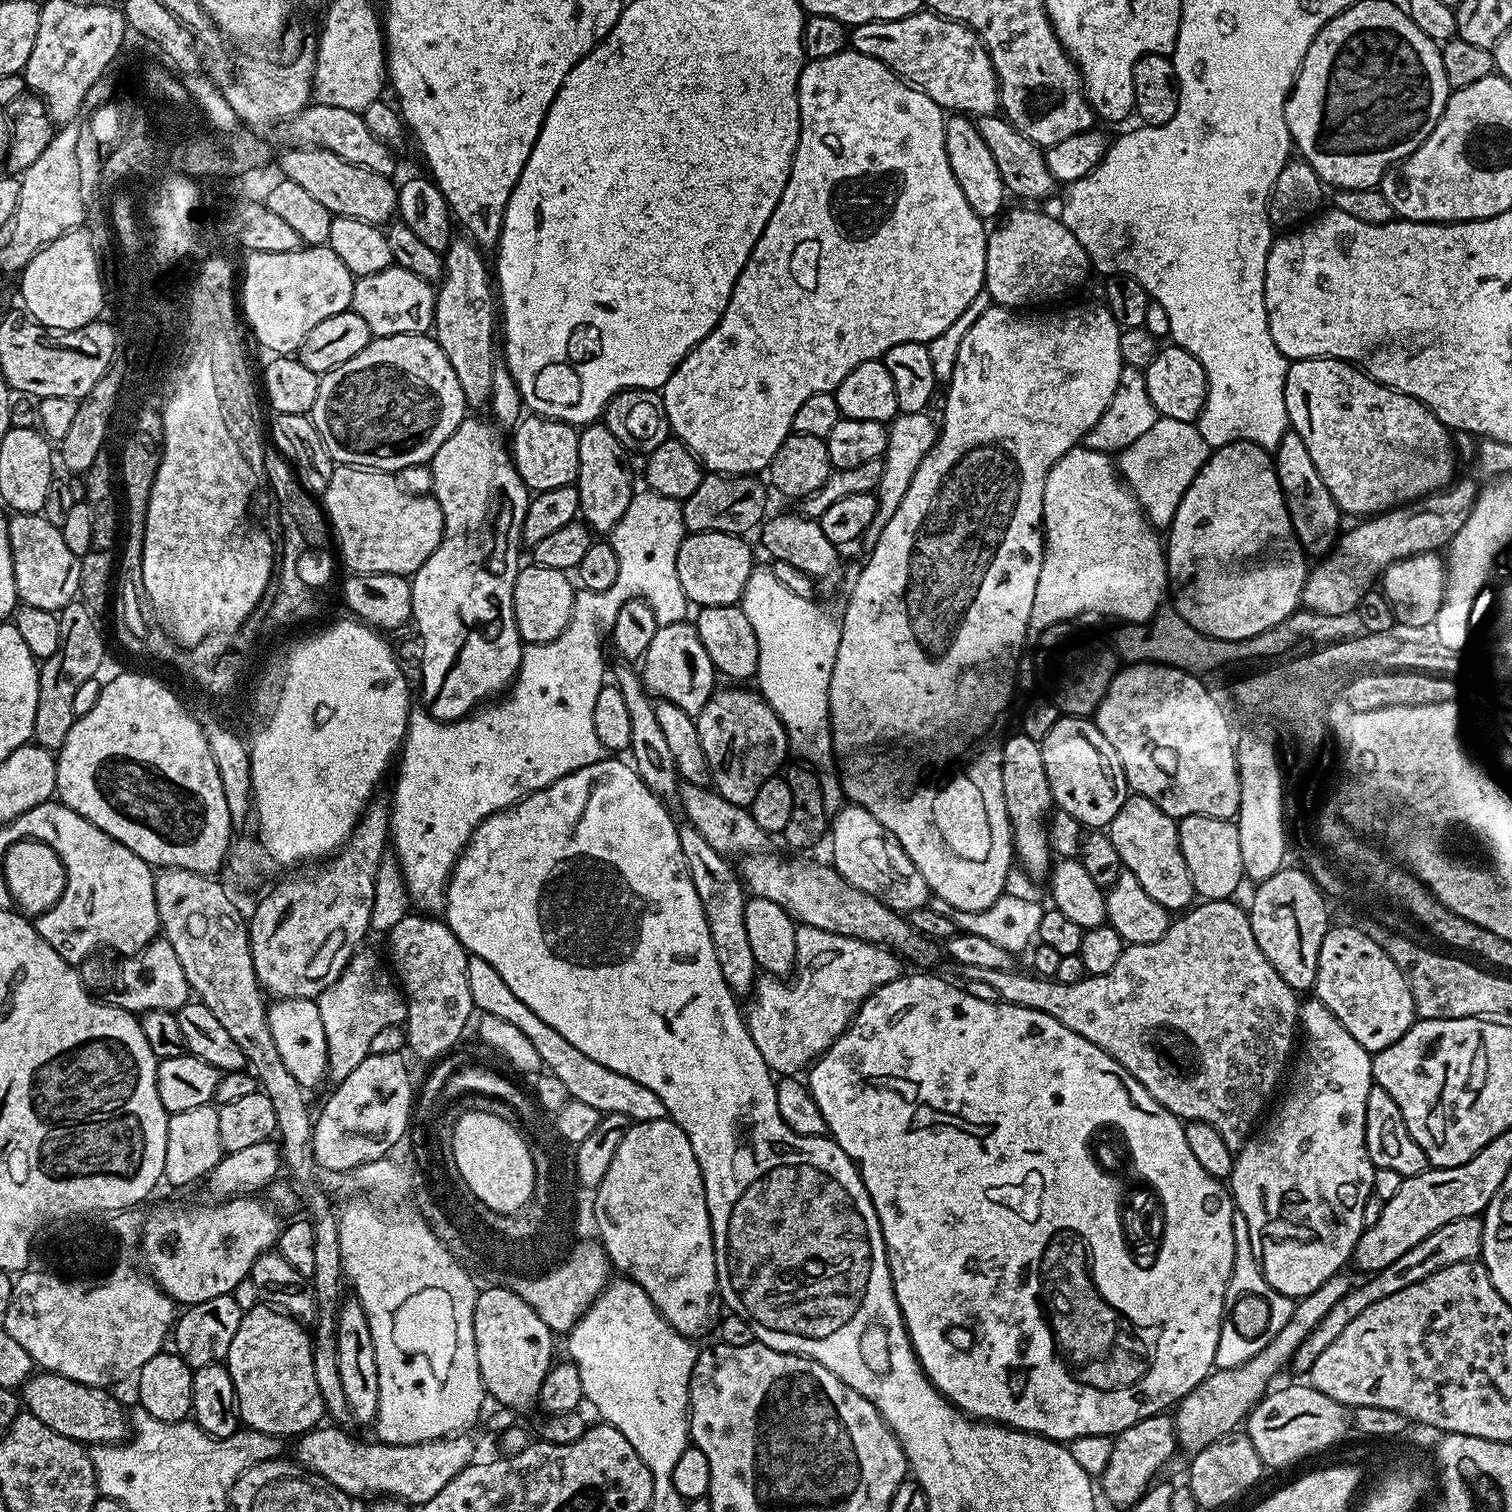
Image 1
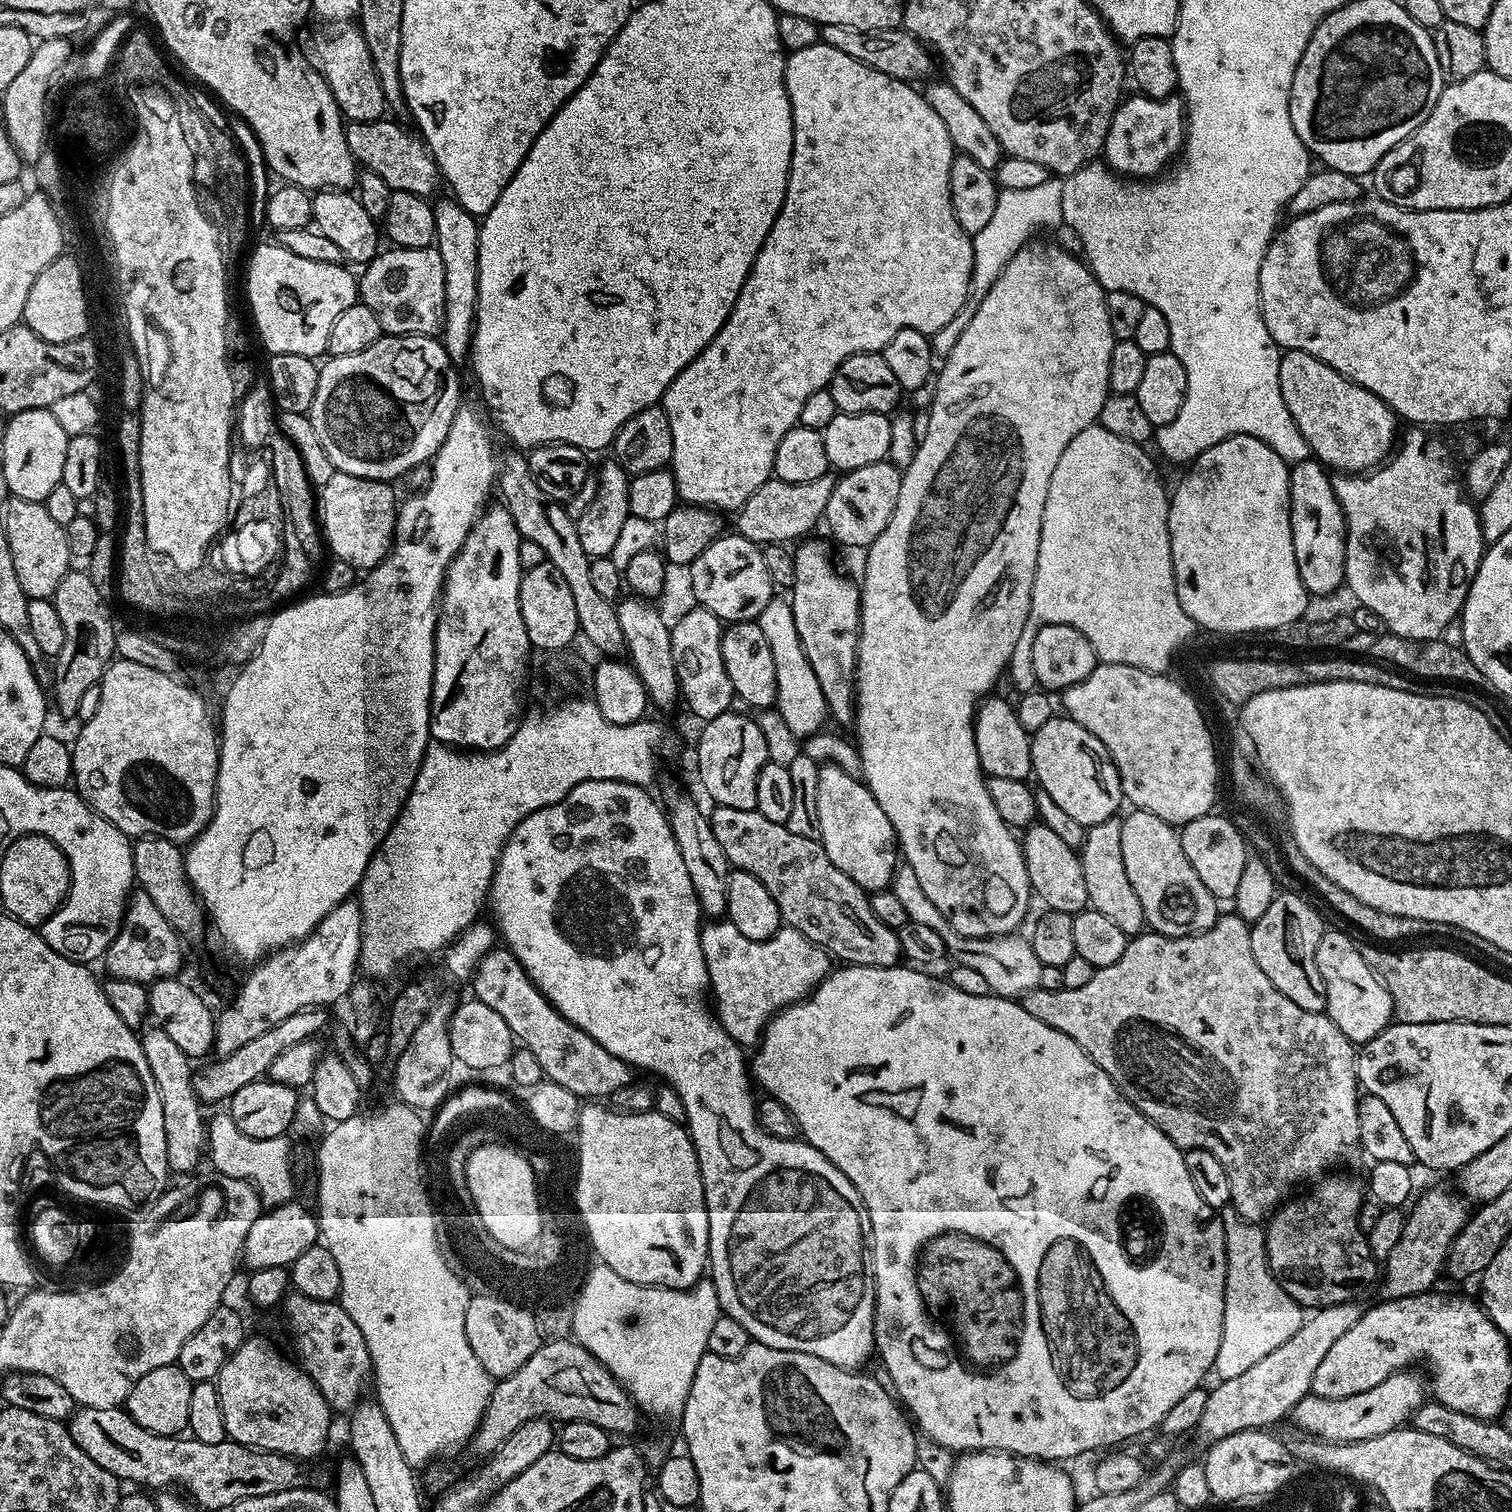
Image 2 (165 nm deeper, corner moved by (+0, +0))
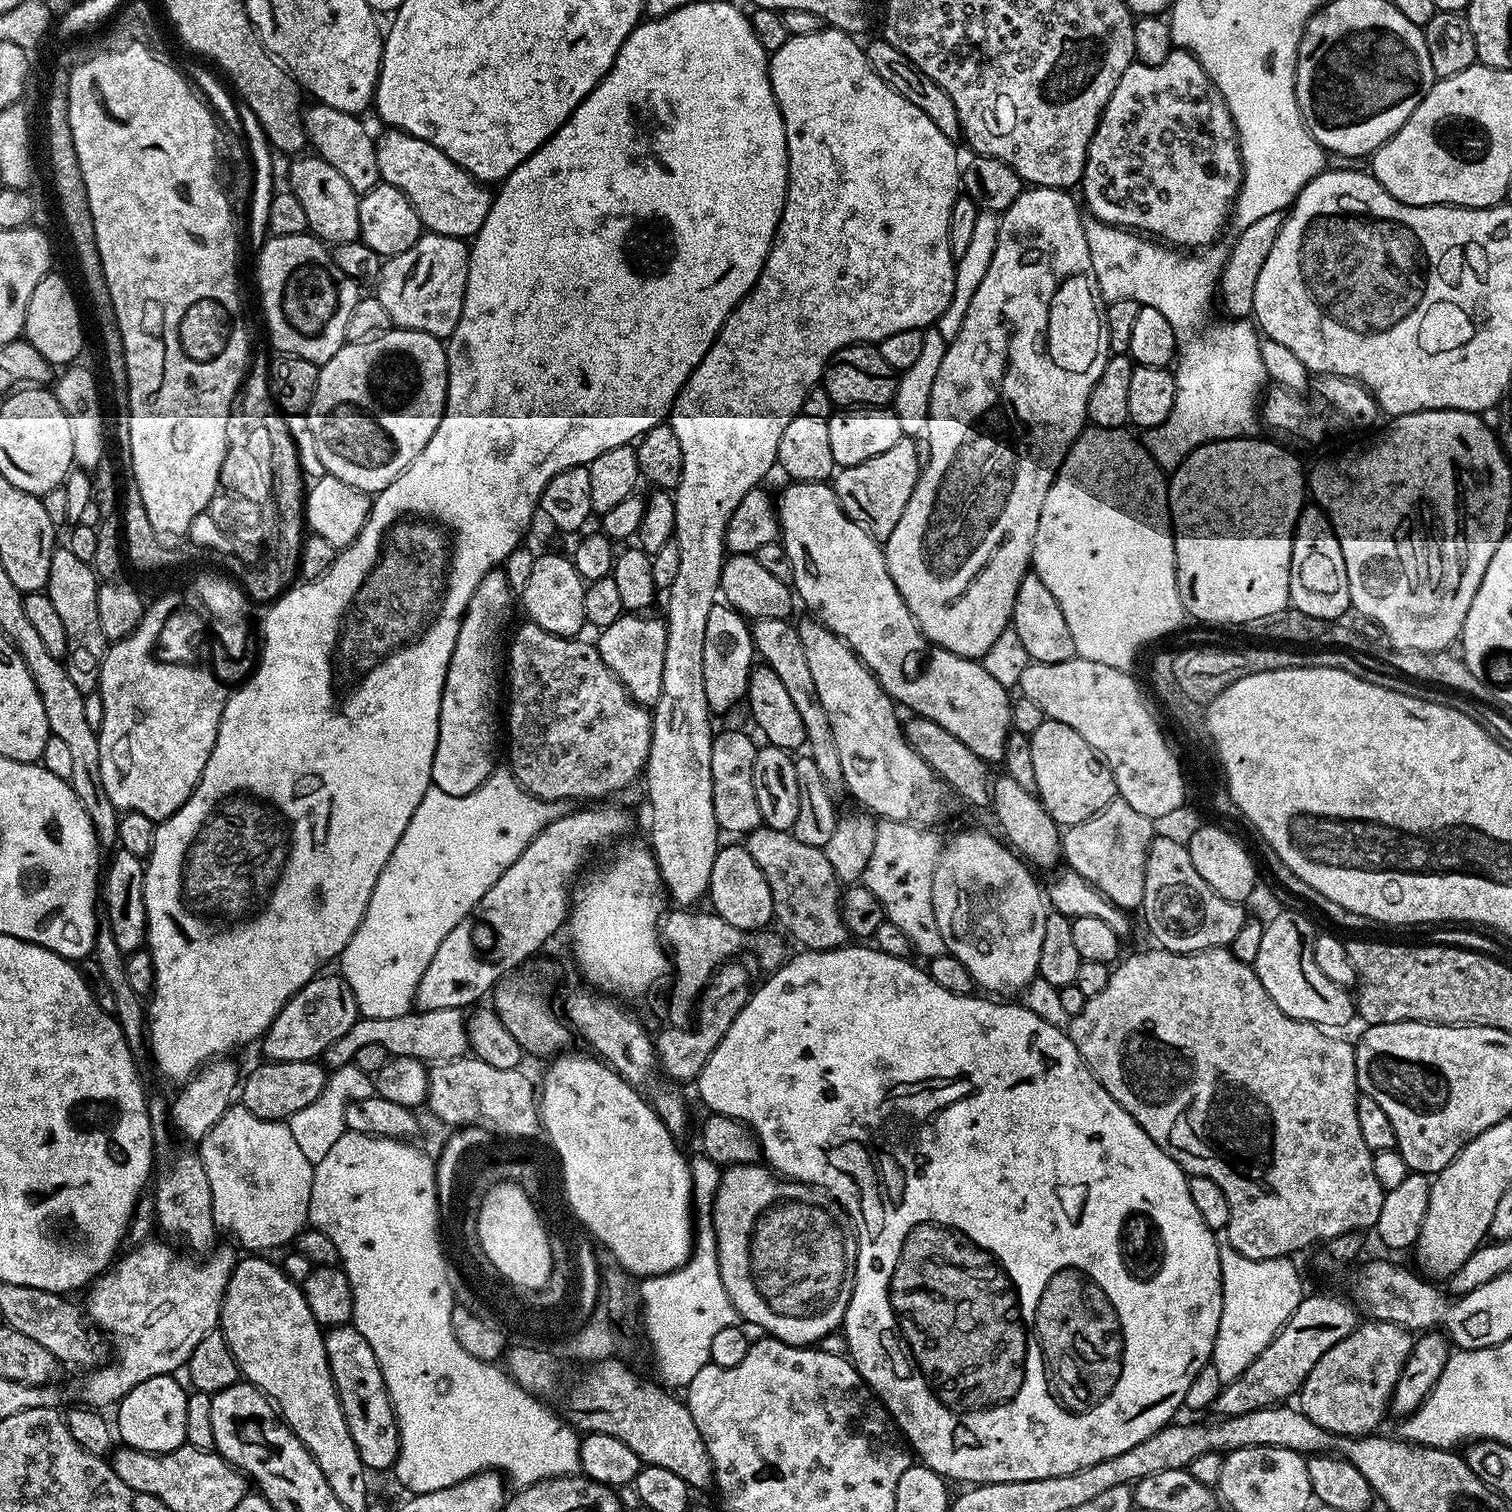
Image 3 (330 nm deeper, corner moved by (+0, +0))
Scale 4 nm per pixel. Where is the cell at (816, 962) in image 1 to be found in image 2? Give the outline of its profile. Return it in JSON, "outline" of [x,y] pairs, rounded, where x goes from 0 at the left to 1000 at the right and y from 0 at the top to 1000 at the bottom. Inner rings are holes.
{"outline":[[[476,607],[464,613],[463,622],[464,631],[467,634],[472,671],[480,681],[480,684],[483,684],[483,687],[485,687],[485,689],[493,694],[499,694],[502,691],[505,681],[513,670],[522,664],[526,664],[533,659],[536,659],[537,655],[552,640],[551,633],[548,632],[546,628],[536,623],[533,618],[528,618],[528,615],[521,612],[517,612],[509,620],[499,622],[493,620],[493,618],[488,618],[488,612],[483,611],[481,607]]]}

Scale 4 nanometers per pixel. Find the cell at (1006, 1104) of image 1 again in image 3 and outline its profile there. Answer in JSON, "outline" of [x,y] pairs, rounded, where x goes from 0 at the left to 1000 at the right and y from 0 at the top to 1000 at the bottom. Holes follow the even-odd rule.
{"outline":[[[563,623],[558,627],[550,627],[538,630],[529,628],[526,633],[519,634],[505,651],[501,653],[495,659],[493,665],[483,676],[483,681],[475,689],[472,697],[464,705],[463,711],[459,715],[459,719],[463,722],[463,728],[471,737],[482,738],[494,743],[500,749],[505,767],[507,772],[519,780],[527,780],[531,783],[537,783],[544,786],[550,793],[554,794],[561,803],[566,818],[566,845],[560,864],[557,880],[561,888],[560,899],[563,899],[569,911],[573,914],[577,921],[582,925],[585,932],[590,936],[590,940],[595,945],[601,958],[606,960],[608,965],[615,972],[618,972],[625,979],[638,979],[638,982],[659,981],[660,980],[681,980],[684,978],[700,978],[702,975],[710,975],[724,967],[745,962],[747,956],[758,954],[761,948],[771,944],[778,938],[778,933],[783,931],[784,919],[790,914],[790,909],[795,906],[796,902],[802,899],[802,891],[806,882],[806,874],[808,872],[808,840],[807,839],[807,823],[805,815],[798,808],[787,792],[786,778],[778,770],[778,768],[768,761],[755,747],[753,742],[725,714],[725,711],[713,697],[710,689],[704,680],[698,680],[694,676],[687,673],[677,663],[661,664],[661,661],[651,660],[648,657],[637,659],[628,657],[618,647],[615,647],[610,640],[603,638],[603,634],[591,634],[579,626],[569,626]]]}

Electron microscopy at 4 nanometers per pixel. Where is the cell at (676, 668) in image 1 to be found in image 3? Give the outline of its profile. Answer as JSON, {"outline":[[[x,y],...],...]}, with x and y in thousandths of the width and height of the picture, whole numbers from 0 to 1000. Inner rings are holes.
{"outline":[[[475,398],[467,409],[467,425],[464,429],[464,446],[467,453],[467,464],[472,472],[481,471],[495,460],[495,452],[501,432],[497,425],[495,411],[481,398]]]}

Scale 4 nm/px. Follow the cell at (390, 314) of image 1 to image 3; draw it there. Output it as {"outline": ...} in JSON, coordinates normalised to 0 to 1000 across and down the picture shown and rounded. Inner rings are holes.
{"outline":[[[283,153],[278,155],[278,159],[271,165],[256,170],[251,179],[251,185],[247,188],[247,195],[255,202],[255,208],[258,208],[260,215],[289,224],[298,222],[307,202],[310,166],[310,162],[305,157]]]}

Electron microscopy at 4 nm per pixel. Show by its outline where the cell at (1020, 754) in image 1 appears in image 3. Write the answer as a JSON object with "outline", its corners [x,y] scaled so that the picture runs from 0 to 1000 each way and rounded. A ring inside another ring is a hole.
{"outline":[[[519,319],[519,326],[513,329],[513,343],[516,345],[517,359],[525,374],[526,394],[535,402],[536,407],[546,413],[556,423],[560,424],[565,430],[569,437],[575,442],[578,448],[586,456],[593,466],[604,468],[604,472],[617,476],[623,483],[631,485],[636,493],[642,493],[647,501],[651,504],[663,503],[667,485],[670,483],[669,464],[667,456],[664,455],[653,444],[647,436],[634,434],[625,429],[617,428],[611,439],[611,429],[614,425],[608,418],[606,410],[602,406],[589,377],[586,377],[586,369],[583,358],[579,357],[570,348],[565,347],[557,337],[550,319],[530,320]]]}

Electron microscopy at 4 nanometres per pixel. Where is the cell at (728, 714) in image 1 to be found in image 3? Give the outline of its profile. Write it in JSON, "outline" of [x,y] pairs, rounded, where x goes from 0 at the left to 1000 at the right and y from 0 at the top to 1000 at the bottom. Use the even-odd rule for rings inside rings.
{"outline":[[[474,483],[471,488],[470,509],[472,515],[472,541],[479,551],[494,552],[503,547],[501,528],[499,528],[499,501],[501,492],[492,484]]]}

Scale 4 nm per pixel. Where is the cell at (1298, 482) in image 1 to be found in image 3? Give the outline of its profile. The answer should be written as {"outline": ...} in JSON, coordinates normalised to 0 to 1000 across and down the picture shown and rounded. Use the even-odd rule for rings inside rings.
{"outline":[[[870,332],[863,333],[860,336],[857,352],[854,354],[852,396],[854,401],[861,403],[861,406],[876,411],[886,411],[894,402],[890,371],[888,369],[888,361],[885,361],[885,353],[882,353],[880,343]]]}

